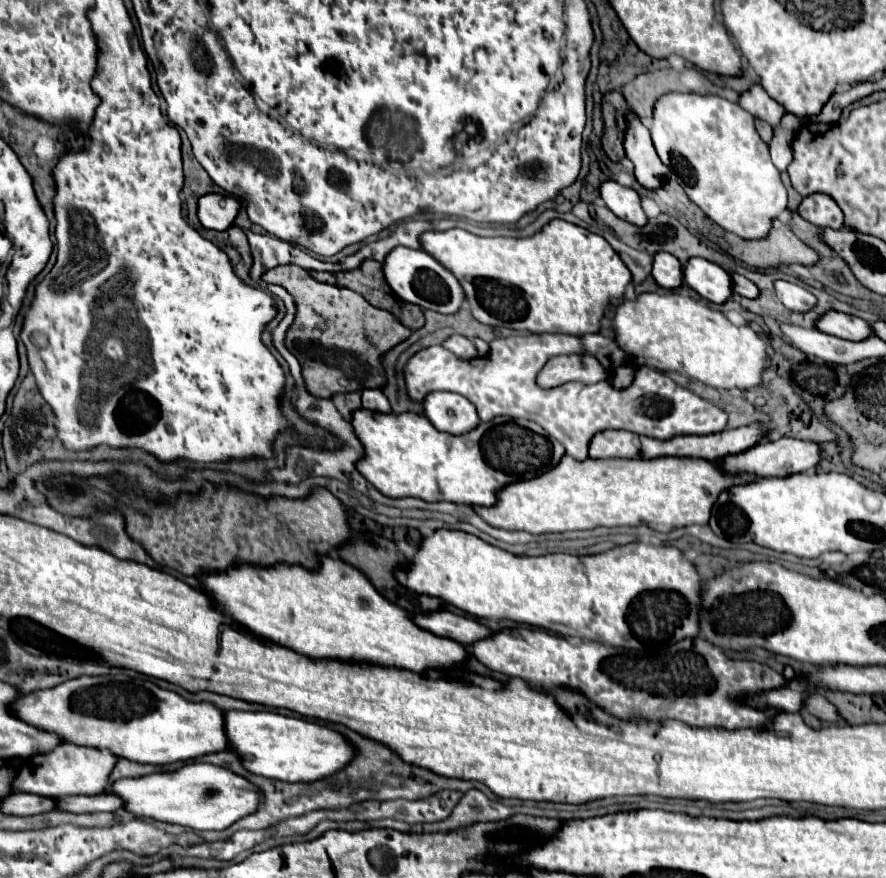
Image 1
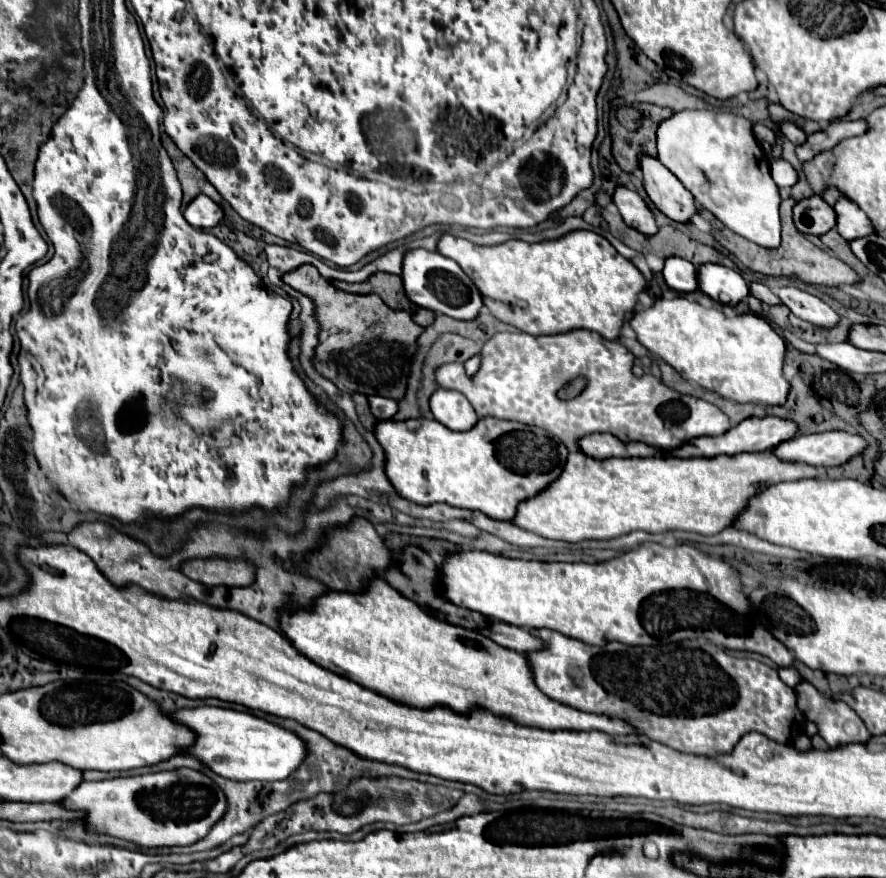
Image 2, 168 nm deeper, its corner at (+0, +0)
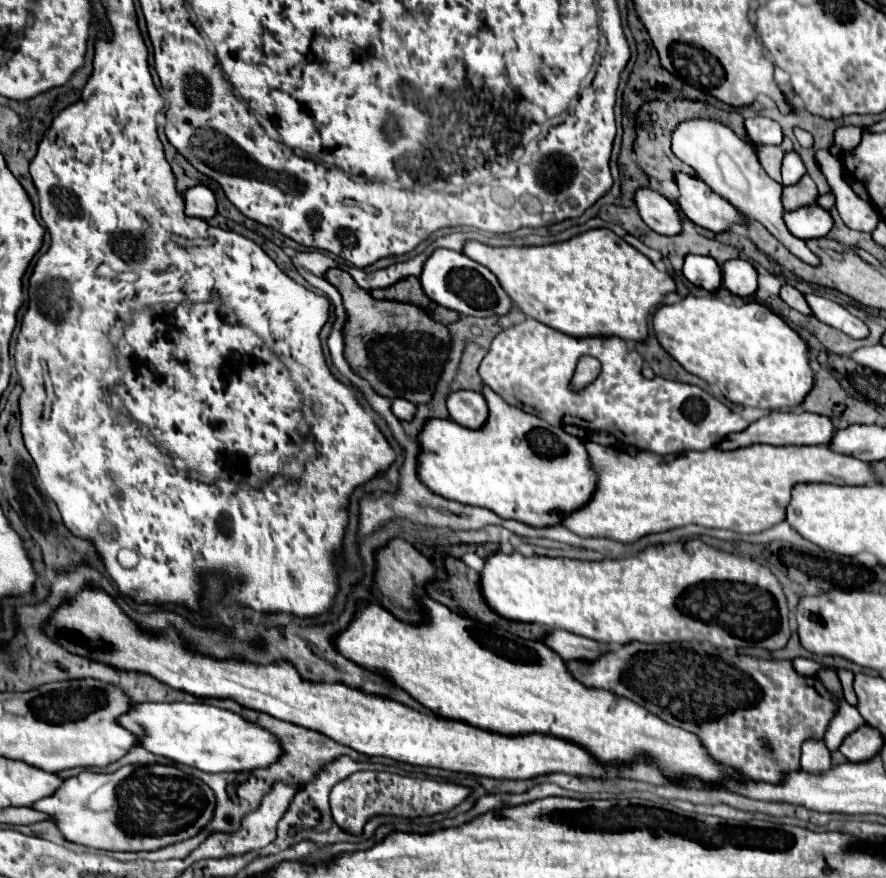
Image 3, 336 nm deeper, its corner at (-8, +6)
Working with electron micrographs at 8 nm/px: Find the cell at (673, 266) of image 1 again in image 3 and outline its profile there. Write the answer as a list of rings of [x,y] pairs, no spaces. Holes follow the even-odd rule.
[[[688,255],[684,259],[684,269],[682,269],[684,277],[696,285],[702,287],[710,293],[716,293],[720,283],[722,283],[722,271],[720,265],[716,263],[716,259],[712,257],[704,257],[704,255]]]

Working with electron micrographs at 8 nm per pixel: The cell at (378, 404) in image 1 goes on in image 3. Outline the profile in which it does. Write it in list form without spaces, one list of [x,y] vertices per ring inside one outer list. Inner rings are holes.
[[[394,399],[392,411],[394,411],[394,415],[396,415],[400,421],[410,421],[410,419],[414,417],[414,413],[416,413],[416,405],[408,403],[406,399]]]

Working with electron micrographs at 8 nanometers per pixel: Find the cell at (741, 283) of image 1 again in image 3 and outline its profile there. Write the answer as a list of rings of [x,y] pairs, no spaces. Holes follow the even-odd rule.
[[[784,285],[784,287],[780,289],[780,297],[782,297],[782,301],[788,303],[792,309],[796,309],[796,311],[800,311],[800,313],[804,313],[804,315],[812,315],[812,309],[810,309],[810,305],[806,303],[804,295],[802,295],[798,289],[794,289],[792,285]]]

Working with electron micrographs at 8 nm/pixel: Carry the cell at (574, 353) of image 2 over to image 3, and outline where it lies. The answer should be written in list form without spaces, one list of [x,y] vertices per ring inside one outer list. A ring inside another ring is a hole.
[[[528,317],[496,335],[488,355],[480,363],[480,377],[506,403],[552,425],[604,431],[626,445],[656,455],[704,451],[720,443],[728,433],[748,427],[748,421],[696,385],[662,377],[644,379],[640,373],[642,363],[642,357],[618,337],[576,339]],[[582,355],[596,357],[602,363],[602,371],[590,385],[572,391],[570,379]]]

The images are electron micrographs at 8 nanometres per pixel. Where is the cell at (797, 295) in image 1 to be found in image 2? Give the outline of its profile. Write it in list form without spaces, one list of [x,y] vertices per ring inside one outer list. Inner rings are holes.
[[[780,287],[776,291],[776,295],[796,317],[800,317],[812,325],[834,327],[838,323],[836,311],[830,305],[826,305],[822,299],[818,299],[806,291],[800,291],[796,287]]]

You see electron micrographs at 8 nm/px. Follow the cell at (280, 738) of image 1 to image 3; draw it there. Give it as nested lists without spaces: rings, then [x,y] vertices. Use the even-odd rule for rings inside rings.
[[[134,703],[118,723],[132,731],[138,745],[152,755],[170,759],[178,765],[196,767],[206,773],[252,771],[274,763],[282,753],[280,743],[266,729],[232,711],[206,703]]]

